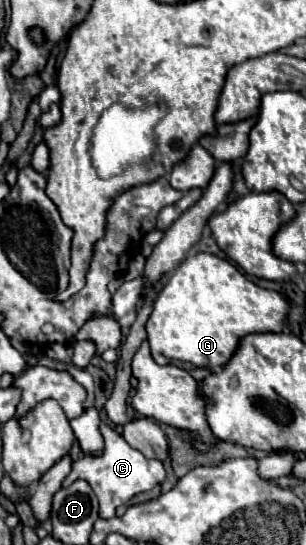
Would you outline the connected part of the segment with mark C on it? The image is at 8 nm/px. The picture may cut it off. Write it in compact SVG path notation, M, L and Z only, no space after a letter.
M100 423L100 431L104 437L104 451L100 455L84 455L78 461L74 461L70 475L64 479L62 487L72 485L76 479L84 479L90 483L92 491L96 493L100 501L100 517L110 519L116 515L116 507L128 503L136 493L150 491L152 487L160 485L166 479L166 471L162 461L158 459L148 459L134 447L126 443L126 439L112 429L108 423Z

